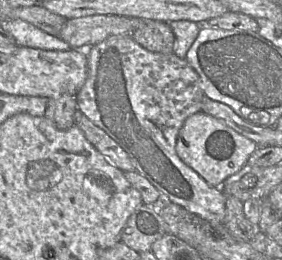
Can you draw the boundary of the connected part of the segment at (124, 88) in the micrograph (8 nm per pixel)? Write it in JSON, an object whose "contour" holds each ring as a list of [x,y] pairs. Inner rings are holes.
{"contour":[[[112,35],[86,49],[87,78],[76,95],[78,110],[96,126],[104,130],[127,153],[134,170],[145,177],[172,204],[212,223],[223,223],[225,218],[225,194],[220,187],[208,185],[176,154],[175,145],[179,130],[185,120],[201,112],[204,94],[196,71],[185,59],[174,53],[154,53],[140,46],[131,35]]]}

